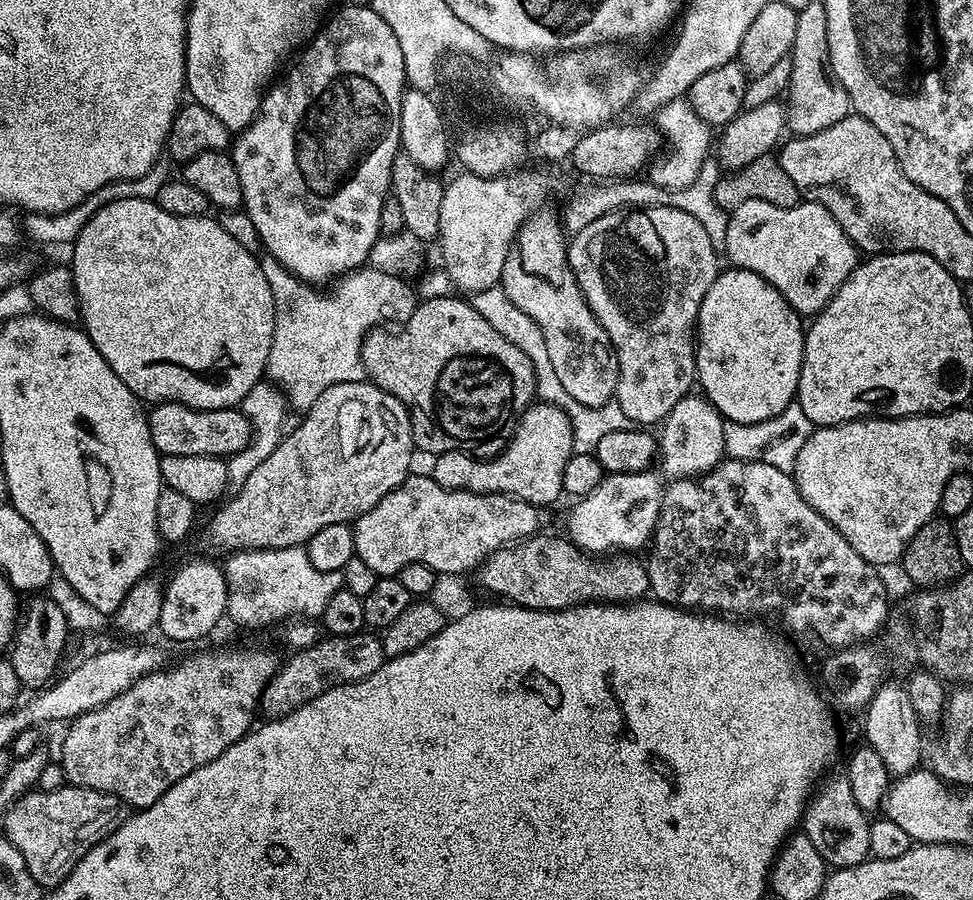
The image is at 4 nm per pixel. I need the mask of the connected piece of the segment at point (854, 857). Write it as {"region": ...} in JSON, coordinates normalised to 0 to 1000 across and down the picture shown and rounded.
{"region":[[[871,861],[854,862],[838,877],[837,883],[831,888],[824,908],[824,922],[837,936],[847,957],[856,966],[877,964],[887,956],[893,954],[896,917],[893,908],[882,896],[882,891],[878,891],[875,866]]]}

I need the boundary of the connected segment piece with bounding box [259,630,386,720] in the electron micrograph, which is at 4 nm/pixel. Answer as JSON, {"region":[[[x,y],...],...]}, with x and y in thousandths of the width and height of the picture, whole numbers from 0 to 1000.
{"region":[[[375,700],[363,707],[344,707],[334,712],[334,716],[326,713],[317,720],[301,723],[301,729],[287,739],[284,750],[267,772],[266,790],[270,794],[272,791],[275,800],[285,800],[287,796],[306,789],[335,767],[374,756],[397,736],[395,712],[381,701]]]}

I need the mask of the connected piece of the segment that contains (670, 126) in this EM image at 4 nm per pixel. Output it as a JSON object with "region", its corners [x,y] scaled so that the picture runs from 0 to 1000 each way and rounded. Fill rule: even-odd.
{"region":[[[703,109],[690,111],[684,119],[679,120],[672,130],[672,138],[684,163],[665,188],[665,199],[677,209],[688,211],[709,207],[720,194],[719,186],[723,184],[724,177],[730,173],[730,166],[734,160],[733,143],[726,134],[711,126],[711,117]]]}

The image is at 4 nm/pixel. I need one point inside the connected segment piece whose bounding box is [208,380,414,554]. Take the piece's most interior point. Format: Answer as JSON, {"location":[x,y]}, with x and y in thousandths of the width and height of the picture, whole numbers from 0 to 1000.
{"location":[365,494]}

